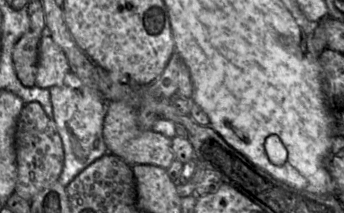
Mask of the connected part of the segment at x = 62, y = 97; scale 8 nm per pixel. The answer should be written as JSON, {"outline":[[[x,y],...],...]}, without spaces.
{"outline":[[[69,71],[63,81],[49,89],[53,121],[64,148],[64,164],[58,181],[66,187],[82,170],[108,152],[103,139],[107,102]]]}

